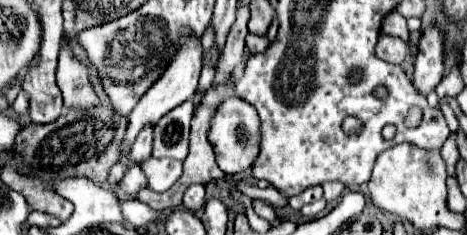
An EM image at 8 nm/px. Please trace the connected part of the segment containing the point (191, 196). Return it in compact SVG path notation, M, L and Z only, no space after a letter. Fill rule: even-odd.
M193 184L187 188L183 196L183 206L191 212L199 212L205 206L205 186L203 184Z

